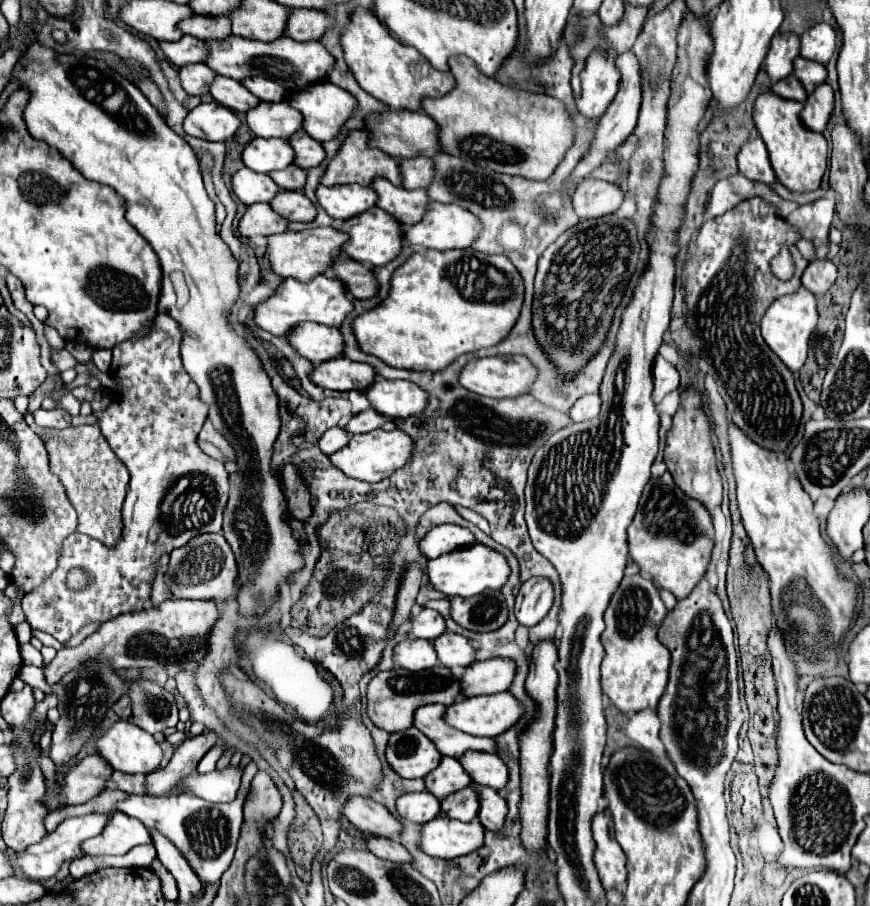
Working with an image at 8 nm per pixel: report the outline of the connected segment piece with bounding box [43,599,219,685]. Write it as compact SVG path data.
M167 599L149 611L123 613L101 625L97 633L87 637L77 647L63 647L55 659L43 665L43 675L49 685L57 683L71 667L81 667L93 657L105 657L115 669L131 667L157 667L157 665L183 665L191 661L203 661L207 655L207 641L213 625L219 619L215 601L193 601L193 599Z

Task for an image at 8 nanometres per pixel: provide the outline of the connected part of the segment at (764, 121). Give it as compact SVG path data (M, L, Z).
M765 91L755 99L753 121L755 121L755 127L761 135L761 139L767 145L777 181L783 183L791 191L805 193L805 191L819 189L821 177L827 169L829 147L827 147L827 139L821 133L815 133L801 123L801 119L799 119L801 109L803 109L803 103L779 99L775 93Z

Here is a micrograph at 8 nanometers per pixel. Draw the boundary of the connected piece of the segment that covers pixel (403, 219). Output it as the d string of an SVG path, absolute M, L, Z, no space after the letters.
M375 179L371 187L379 195L377 205L381 209L385 209L387 213L395 215L395 219L399 219L399 223L415 225L425 217L427 205L429 205L429 195L425 189L407 191L403 187L391 185L387 179Z

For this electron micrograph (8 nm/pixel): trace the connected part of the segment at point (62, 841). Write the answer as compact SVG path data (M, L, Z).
M89 813L89 815L81 815L81 817L69 817L65 819L53 833L49 833L41 843L37 845L31 845L23 855L15 855L15 853L9 853L7 859L11 861L13 869L15 865L19 867L19 871L27 877L27 879L35 879L35 881L45 881L49 877L53 877L59 869L61 869L61 863L63 861L69 861L69 859L75 859L79 855L79 845L89 839L89 837L95 837L103 831L103 827L111 821L111 813Z

